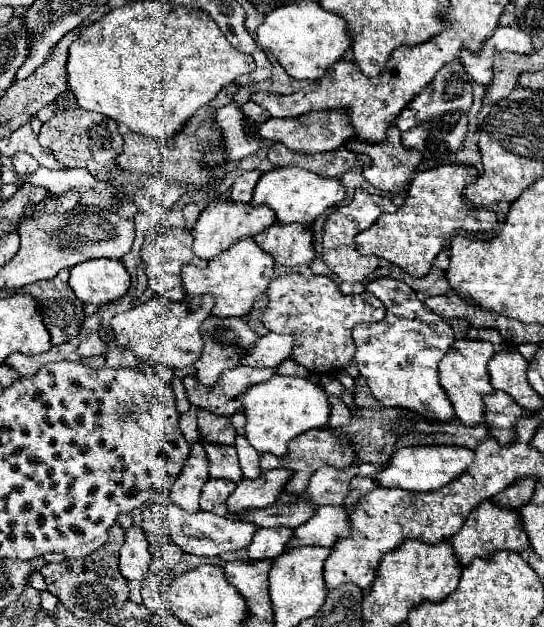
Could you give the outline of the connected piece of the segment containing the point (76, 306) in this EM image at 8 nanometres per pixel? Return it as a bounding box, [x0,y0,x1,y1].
[21,271,85,345]

